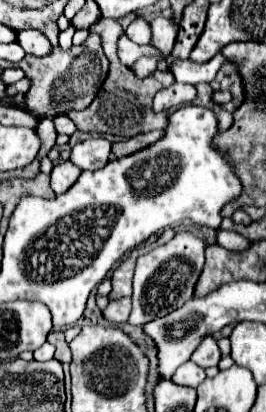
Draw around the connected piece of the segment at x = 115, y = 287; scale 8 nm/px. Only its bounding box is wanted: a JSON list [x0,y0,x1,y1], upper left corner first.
[108,249,142,299]

